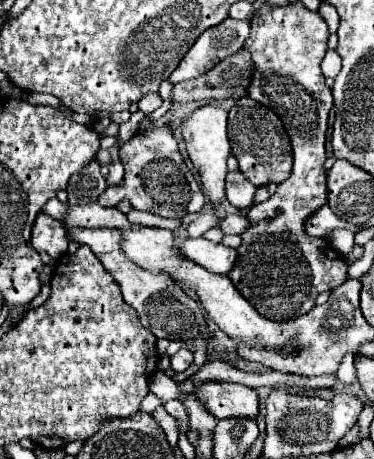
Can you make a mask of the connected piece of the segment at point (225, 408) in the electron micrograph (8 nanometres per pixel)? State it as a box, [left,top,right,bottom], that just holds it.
[192,381,258,419]

